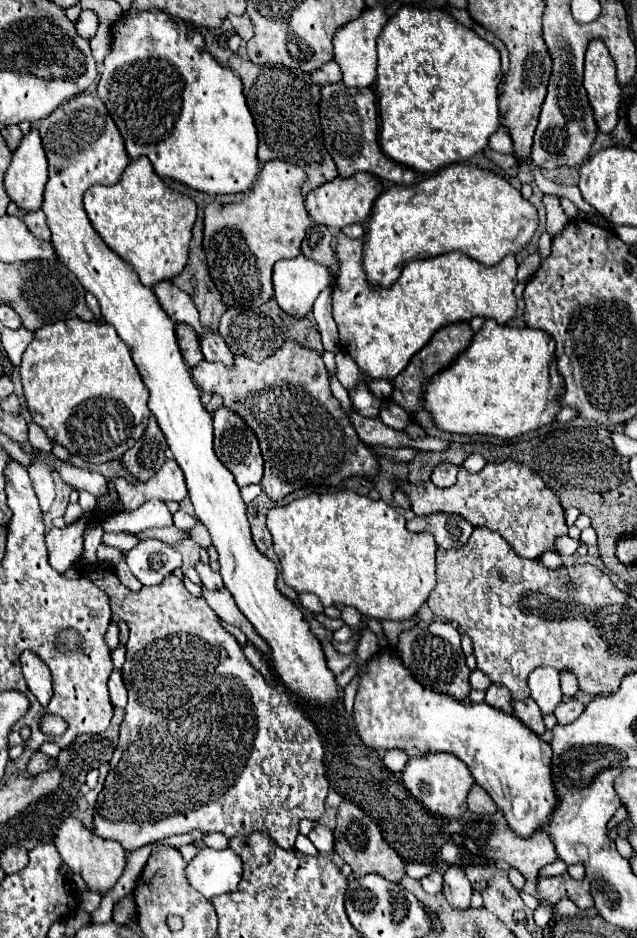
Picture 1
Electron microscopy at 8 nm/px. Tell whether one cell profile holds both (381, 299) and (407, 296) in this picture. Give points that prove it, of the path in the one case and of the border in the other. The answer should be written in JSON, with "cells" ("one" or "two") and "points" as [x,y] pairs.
{"cells":"one","points":[[394,300]]}

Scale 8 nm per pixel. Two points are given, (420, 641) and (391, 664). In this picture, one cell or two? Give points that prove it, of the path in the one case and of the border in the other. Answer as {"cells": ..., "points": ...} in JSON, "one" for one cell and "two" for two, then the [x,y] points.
{"cells":"two","points":[[397,647],[402,662],[420,684],[433,688],[436,692],[449,694],[458,700],[464,700],[464,698],[469,697]]}

